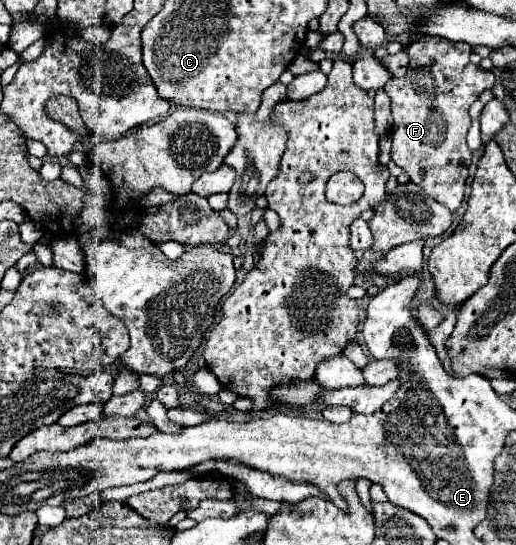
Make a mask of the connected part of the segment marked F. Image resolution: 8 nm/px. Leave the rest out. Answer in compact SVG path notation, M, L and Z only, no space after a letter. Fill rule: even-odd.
M424 36L418 42L410 44L408 48L410 66L406 76L400 80L388 80L384 86L386 94L392 100L392 160L396 166L400 166L408 176L410 182L424 188L428 196L432 196L436 202L444 204L452 212L460 208L464 198L464 186L468 180L468 168L470 168L470 148L466 146L466 134L470 128L470 114L468 108L472 102L478 100L478 96L492 88L494 74L490 70L482 70L478 64L470 62L470 44L454 44L450 40L442 40L438 36Z

